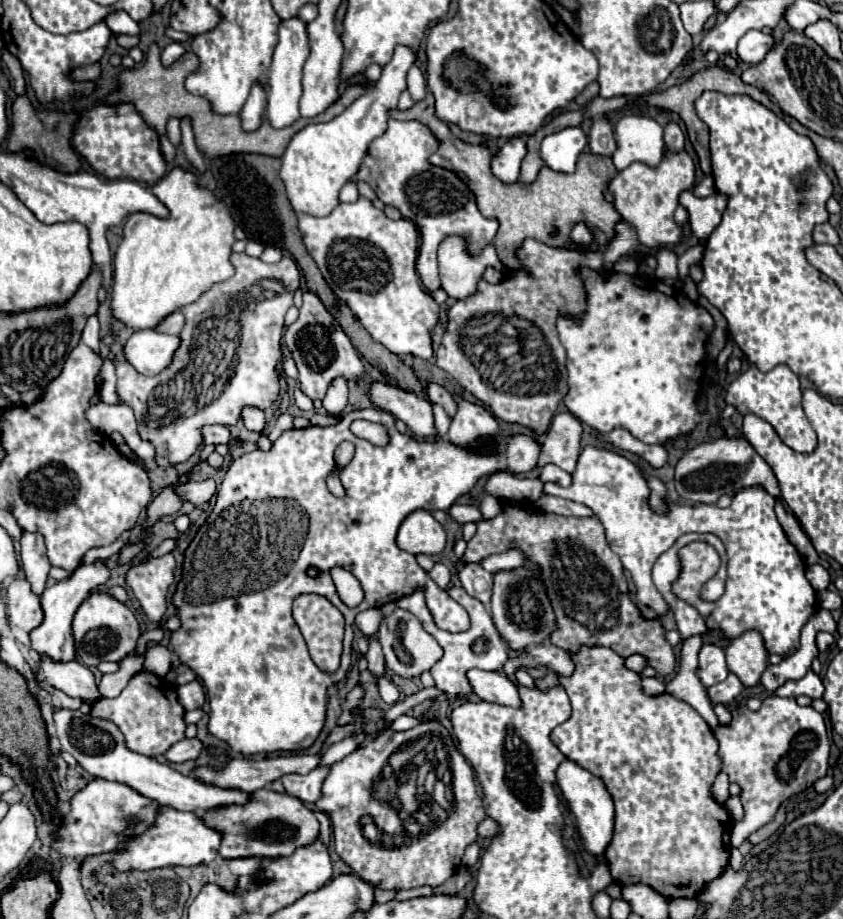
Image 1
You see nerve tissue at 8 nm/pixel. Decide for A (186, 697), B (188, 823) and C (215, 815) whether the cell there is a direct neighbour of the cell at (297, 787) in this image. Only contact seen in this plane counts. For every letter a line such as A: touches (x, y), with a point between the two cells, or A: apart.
A: apart
B: apart
C: touches (296, 798)

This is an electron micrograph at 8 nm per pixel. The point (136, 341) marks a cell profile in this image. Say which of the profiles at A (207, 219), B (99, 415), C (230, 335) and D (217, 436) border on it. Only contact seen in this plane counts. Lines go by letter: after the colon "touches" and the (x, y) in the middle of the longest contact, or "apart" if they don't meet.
A: touches (143, 330)
B: apart
C: touches (159, 372)
D: apart

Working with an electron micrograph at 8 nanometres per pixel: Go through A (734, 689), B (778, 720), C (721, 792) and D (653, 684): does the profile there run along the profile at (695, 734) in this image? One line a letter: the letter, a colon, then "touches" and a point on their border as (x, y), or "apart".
A: apart
B: touches (717, 750)
C: touches (712, 794)
D: touches (649, 694)

